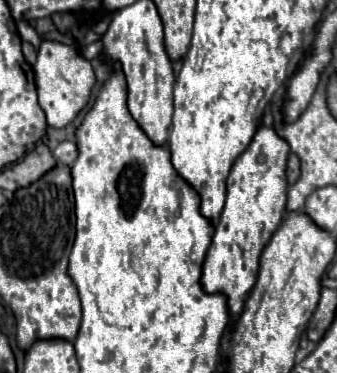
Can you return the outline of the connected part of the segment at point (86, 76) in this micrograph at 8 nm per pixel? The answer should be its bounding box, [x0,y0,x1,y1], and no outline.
[33,40,95,128]

